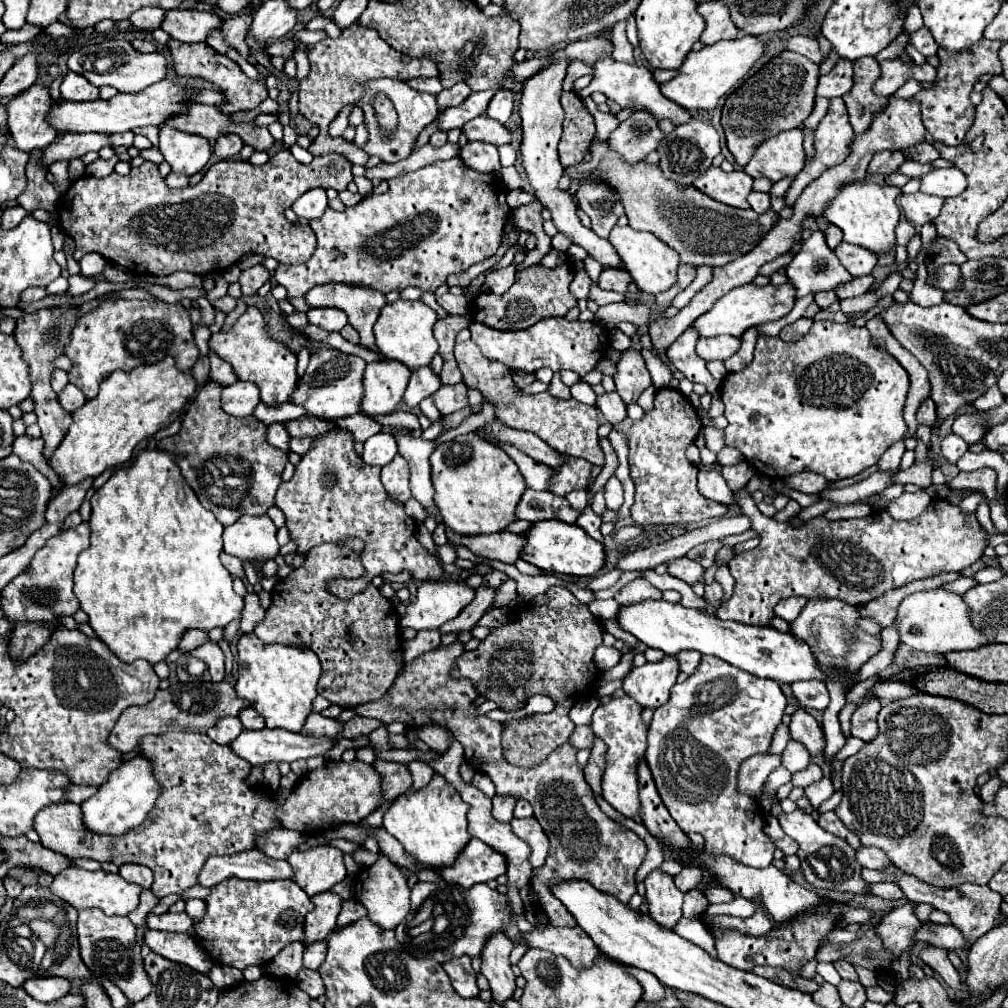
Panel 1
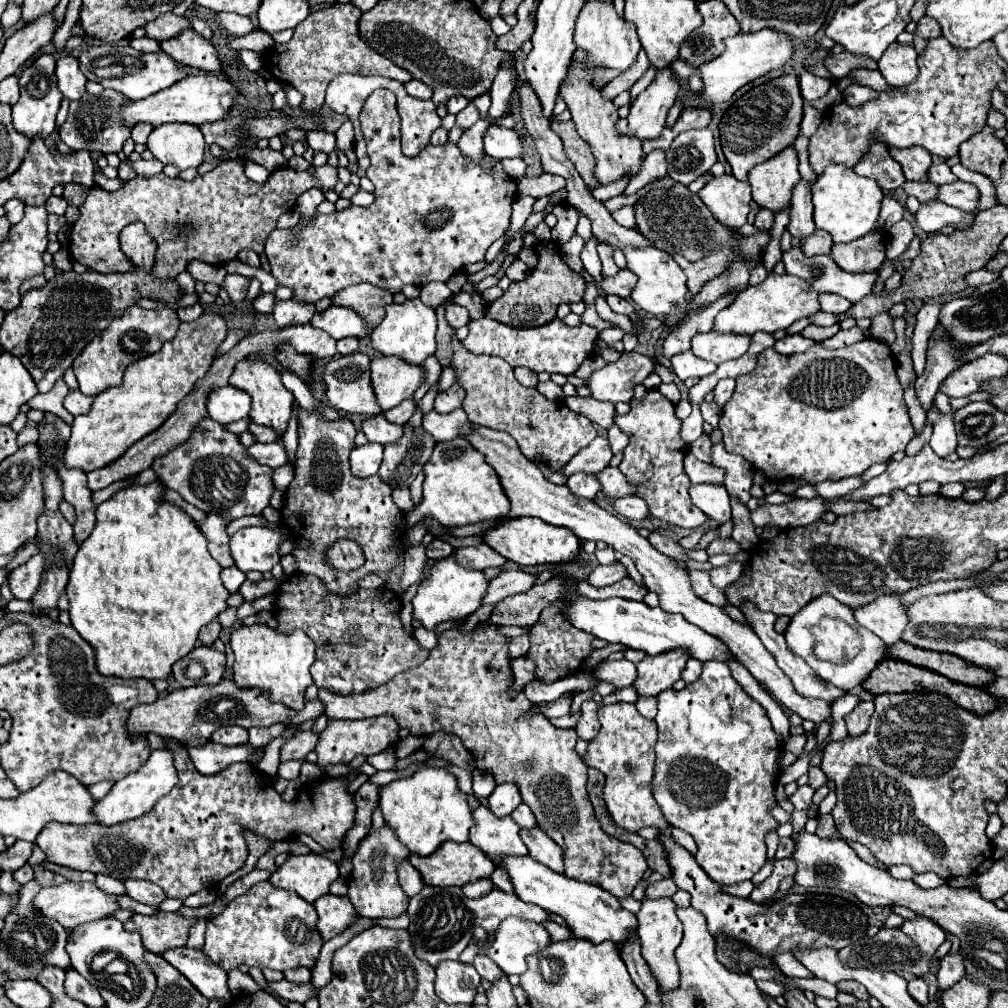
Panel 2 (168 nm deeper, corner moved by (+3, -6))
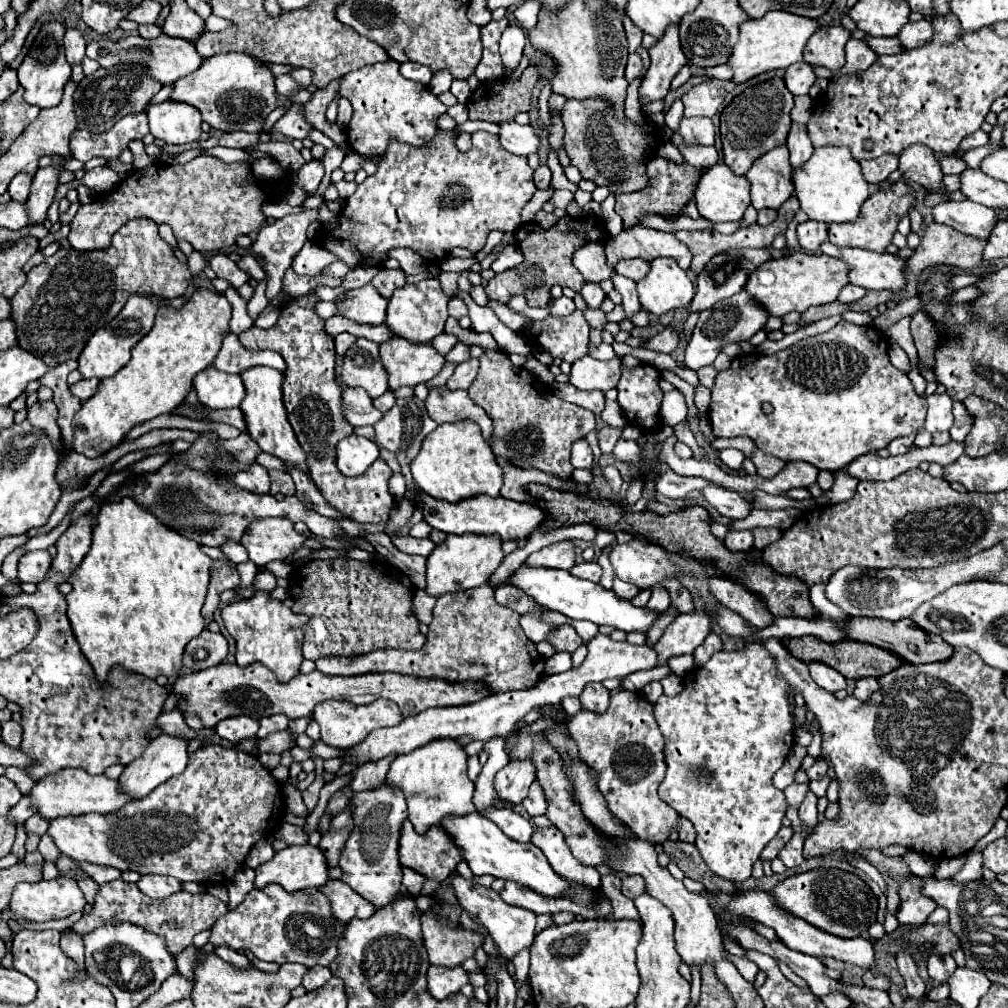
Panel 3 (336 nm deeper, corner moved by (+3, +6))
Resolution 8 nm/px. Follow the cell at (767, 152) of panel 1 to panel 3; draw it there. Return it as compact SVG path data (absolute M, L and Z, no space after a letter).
M787 146L773 148L755 160L755 164L745 174L751 182L751 204L761 208L779 208L791 194L791 166Z

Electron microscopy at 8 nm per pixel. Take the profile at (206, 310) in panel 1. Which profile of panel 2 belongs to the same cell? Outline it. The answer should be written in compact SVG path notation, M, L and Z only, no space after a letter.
M201 314L193 322L181 322L175 338L163 342L159 352L149 354L149 356L137 360L135 364L131 364L123 376L123 384L115 386L113 392L105 390L105 392L97 394L95 402L91 406L91 412L75 418L75 422L71 426L71 438L67 440L67 450L65 450L67 468L79 468L83 472L93 472L97 468L103 468L103 466L115 462L117 458L121 458L127 452L127 448L133 446L137 440L141 440L143 436L157 430L175 412L177 404L193 390L195 382L205 376L207 368L211 366L211 360L217 354L219 344L225 340L225 336L227 336L227 324L225 324L223 316L219 316L219 314Z

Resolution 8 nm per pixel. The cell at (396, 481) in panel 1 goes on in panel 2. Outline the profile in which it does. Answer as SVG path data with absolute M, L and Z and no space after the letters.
M403 424L403 436L395 444L383 446L379 476L383 476L391 488L409 488L423 468L421 458L429 458L433 448L435 440L423 426L411 428L411 424Z

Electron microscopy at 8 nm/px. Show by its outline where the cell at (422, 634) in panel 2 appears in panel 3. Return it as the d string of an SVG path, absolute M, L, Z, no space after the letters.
M417 590L417 592L415 592L412 605L413 608L415 608L415 614L417 614L419 622L429 624L429 622L433 620L433 614L431 614L431 612L433 612L435 600L437 600L437 598L433 598L433 596L429 596L429 594L423 594L423 590Z

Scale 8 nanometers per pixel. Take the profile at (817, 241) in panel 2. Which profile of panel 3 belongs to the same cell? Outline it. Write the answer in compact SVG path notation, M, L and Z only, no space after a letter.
M817 220L801 222L797 226L797 238L799 238L799 246L805 252L815 252L827 240L827 224Z

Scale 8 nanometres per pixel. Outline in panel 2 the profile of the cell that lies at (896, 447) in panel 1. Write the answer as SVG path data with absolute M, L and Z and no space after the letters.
M879 314L871 320L871 336L875 340L883 340L883 344L893 344L895 342L895 332L893 332L893 320L889 314Z

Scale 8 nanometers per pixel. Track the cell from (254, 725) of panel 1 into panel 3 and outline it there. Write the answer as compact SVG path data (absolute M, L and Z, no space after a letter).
M275 714L259 720L259 732L257 732L257 738L265 738L267 734L271 732L277 732L277 730L285 730L289 726L289 720L284 714Z

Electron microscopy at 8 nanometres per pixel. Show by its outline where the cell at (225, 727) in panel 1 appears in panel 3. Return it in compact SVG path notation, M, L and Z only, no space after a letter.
M233 716L233 718L221 720L215 726L217 734L223 740L231 742L231 744L235 744L235 742L239 742L243 738L255 738L257 728L259 728L259 722L253 720L253 718L249 718L249 716Z

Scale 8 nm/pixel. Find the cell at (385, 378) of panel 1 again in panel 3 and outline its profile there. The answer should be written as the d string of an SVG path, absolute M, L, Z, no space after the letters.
M397 336L379 344L379 352L383 368L389 374L389 390L427 382L445 364L445 358L431 344L411 344Z

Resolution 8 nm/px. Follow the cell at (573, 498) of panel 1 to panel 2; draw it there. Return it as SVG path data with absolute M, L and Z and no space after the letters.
M575 472L569 476L569 482L567 486L571 488L571 492L575 492L575 496L583 496L583 498L589 498L593 500L595 494L599 492L601 488L601 482L595 474L585 474L585 472Z

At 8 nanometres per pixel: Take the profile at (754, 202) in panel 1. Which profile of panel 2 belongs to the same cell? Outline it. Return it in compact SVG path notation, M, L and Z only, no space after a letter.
M759 210L759 212L757 212L757 216L755 216L755 226L757 226L759 230L769 230L769 228L771 228L771 224L773 224L773 218L775 218L775 214L773 214L773 212Z

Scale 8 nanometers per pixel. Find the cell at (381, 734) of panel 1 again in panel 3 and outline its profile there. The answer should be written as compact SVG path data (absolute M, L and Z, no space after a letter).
M487 808L481 812L481 816L495 822L499 826L499 830L503 834L507 834L511 840L517 840L517 842L531 840L533 824L509 808Z

